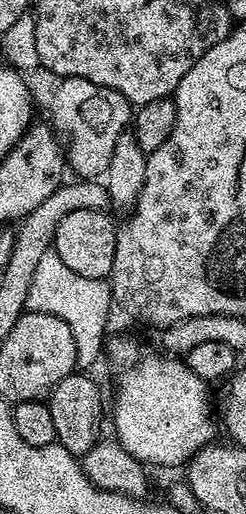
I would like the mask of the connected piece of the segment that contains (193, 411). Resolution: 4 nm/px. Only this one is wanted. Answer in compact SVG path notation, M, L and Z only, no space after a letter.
M113 335L106 340L105 359L115 366L114 438L144 465L182 468L189 464L198 451L208 444L214 444L217 439L215 419L211 416L208 380L197 377L197 373L193 373L193 369L174 354L164 353L159 349L146 351L137 340L130 339L127 335Z

